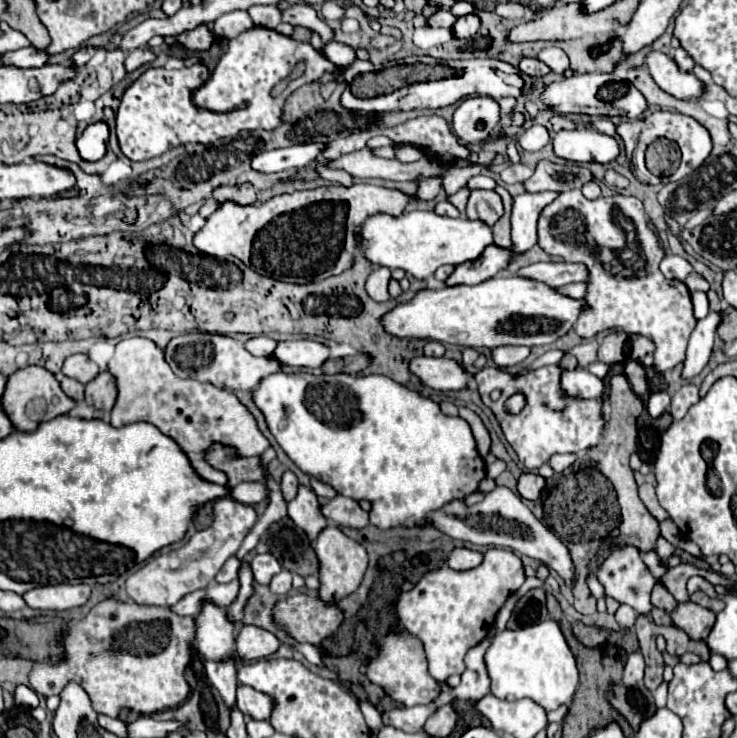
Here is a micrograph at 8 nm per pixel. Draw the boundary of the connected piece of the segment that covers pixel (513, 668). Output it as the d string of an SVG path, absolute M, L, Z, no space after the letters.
M556 620L538 622L522 630L498 632L484 656L492 678L492 694L502 700L532 698L544 710L556 710L568 704L578 688L576 658L570 652L566 638Z

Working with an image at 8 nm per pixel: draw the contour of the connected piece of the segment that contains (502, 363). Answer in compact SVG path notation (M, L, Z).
M500 346L498 350L492 350L492 360L500 368L512 368L520 364L530 354L528 346Z

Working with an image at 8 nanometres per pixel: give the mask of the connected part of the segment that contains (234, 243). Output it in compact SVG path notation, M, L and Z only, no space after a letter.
M360 182L352 188L322 186L284 194L254 206L234 206L234 202L226 202L226 206L220 206L206 218L206 224L194 236L194 246L216 258L232 254L258 274L280 282L322 282L352 268L354 252L362 242L360 228L370 216L400 216L408 200L410 198L400 190Z

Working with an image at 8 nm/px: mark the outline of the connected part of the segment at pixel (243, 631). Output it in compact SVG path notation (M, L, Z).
M242 626L236 638L236 656L242 662L260 660L266 656L272 656L278 650L280 642L278 638L258 626Z

